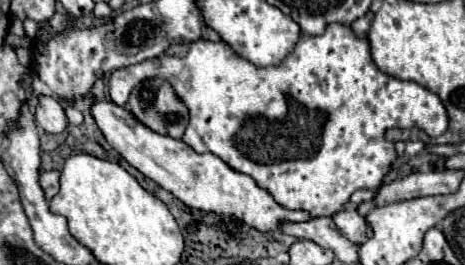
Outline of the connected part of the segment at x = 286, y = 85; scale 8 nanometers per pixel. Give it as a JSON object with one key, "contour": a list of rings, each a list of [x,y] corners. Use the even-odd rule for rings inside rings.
{"contour":[[[333,23],[331,27],[327,27],[327,31],[325,31],[323,35],[319,35],[319,37],[303,35],[303,37],[299,39],[299,43],[295,45],[295,51],[293,51],[291,55],[287,55],[287,59],[285,59],[279,67],[263,67],[263,69],[259,69],[259,67],[255,67],[253,63],[249,63],[249,61],[237,57],[237,55],[231,51],[231,47],[227,47],[223,41],[211,43],[211,41],[205,41],[205,39],[197,39],[197,41],[193,41],[193,43],[189,45],[189,53],[187,53],[185,57],[175,59],[175,57],[163,55],[163,57],[155,57],[155,59],[149,59],[149,61],[143,61],[143,63],[137,63],[137,65],[131,65],[131,67],[123,67],[123,69],[113,71],[111,77],[109,77],[109,95],[111,95],[111,101],[117,103],[117,105],[125,105],[127,99],[129,99],[131,89],[133,89],[139,81],[149,79],[149,77],[155,77],[155,75],[167,79],[167,81],[175,87],[175,93],[177,93],[177,95],[183,99],[183,103],[187,103],[187,107],[189,107],[191,119],[189,119],[189,125],[187,125],[187,129],[185,129],[185,133],[183,133],[183,141],[185,141],[187,145],[191,145],[191,147],[193,147],[195,151],[199,151],[199,153],[213,153],[213,155],[217,155],[223,163],[227,163],[231,169],[235,169],[235,171],[239,171],[239,173],[245,173],[245,175],[253,177],[255,183],[257,183],[261,189],[269,191],[269,195],[271,195],[281,207],[285,207],[285,209],[301,209],[301,211],[311,213],[313,217],[331,217],[335,211],[339,211],[339,209],[349,201],[349,197],[351,197],[357,189],[371,189],[371,191],[375,191],[375,189],[383,183],[383,177],[389,173],[393,161],[397,159],[395,147],[389,145],[389,141],[385,139],[385,131],[387,131],[389,127],[399,127],[399,129],[419,127],[419,129],[425,129],[429,137],[439,137],[439,135],[443,135],[445,129],[447,129],[447,113],[445,113],[445,107],[443,107],[441,99],[439,99],[435,93],[427,91],[425,87],[421,87],[421,85],[415,83],[415,81],[401,81],[401,79],[397,79],[397,77],[389,77],[389,75],[381,73],[381,71],[375,67],[375,63],[373,63],[373,59],[371,59],[371,55],[369,55],[367,39],[365,39],[365,37],[353,35],[351,27],[337,25],[337,23]]]}

